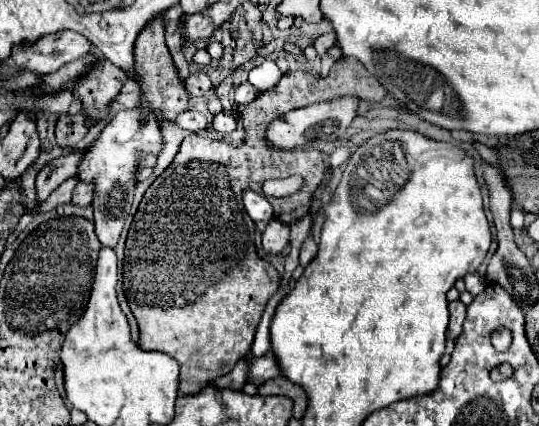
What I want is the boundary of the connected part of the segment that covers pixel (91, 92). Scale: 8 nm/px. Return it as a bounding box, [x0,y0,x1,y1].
[72,59,128,121]

